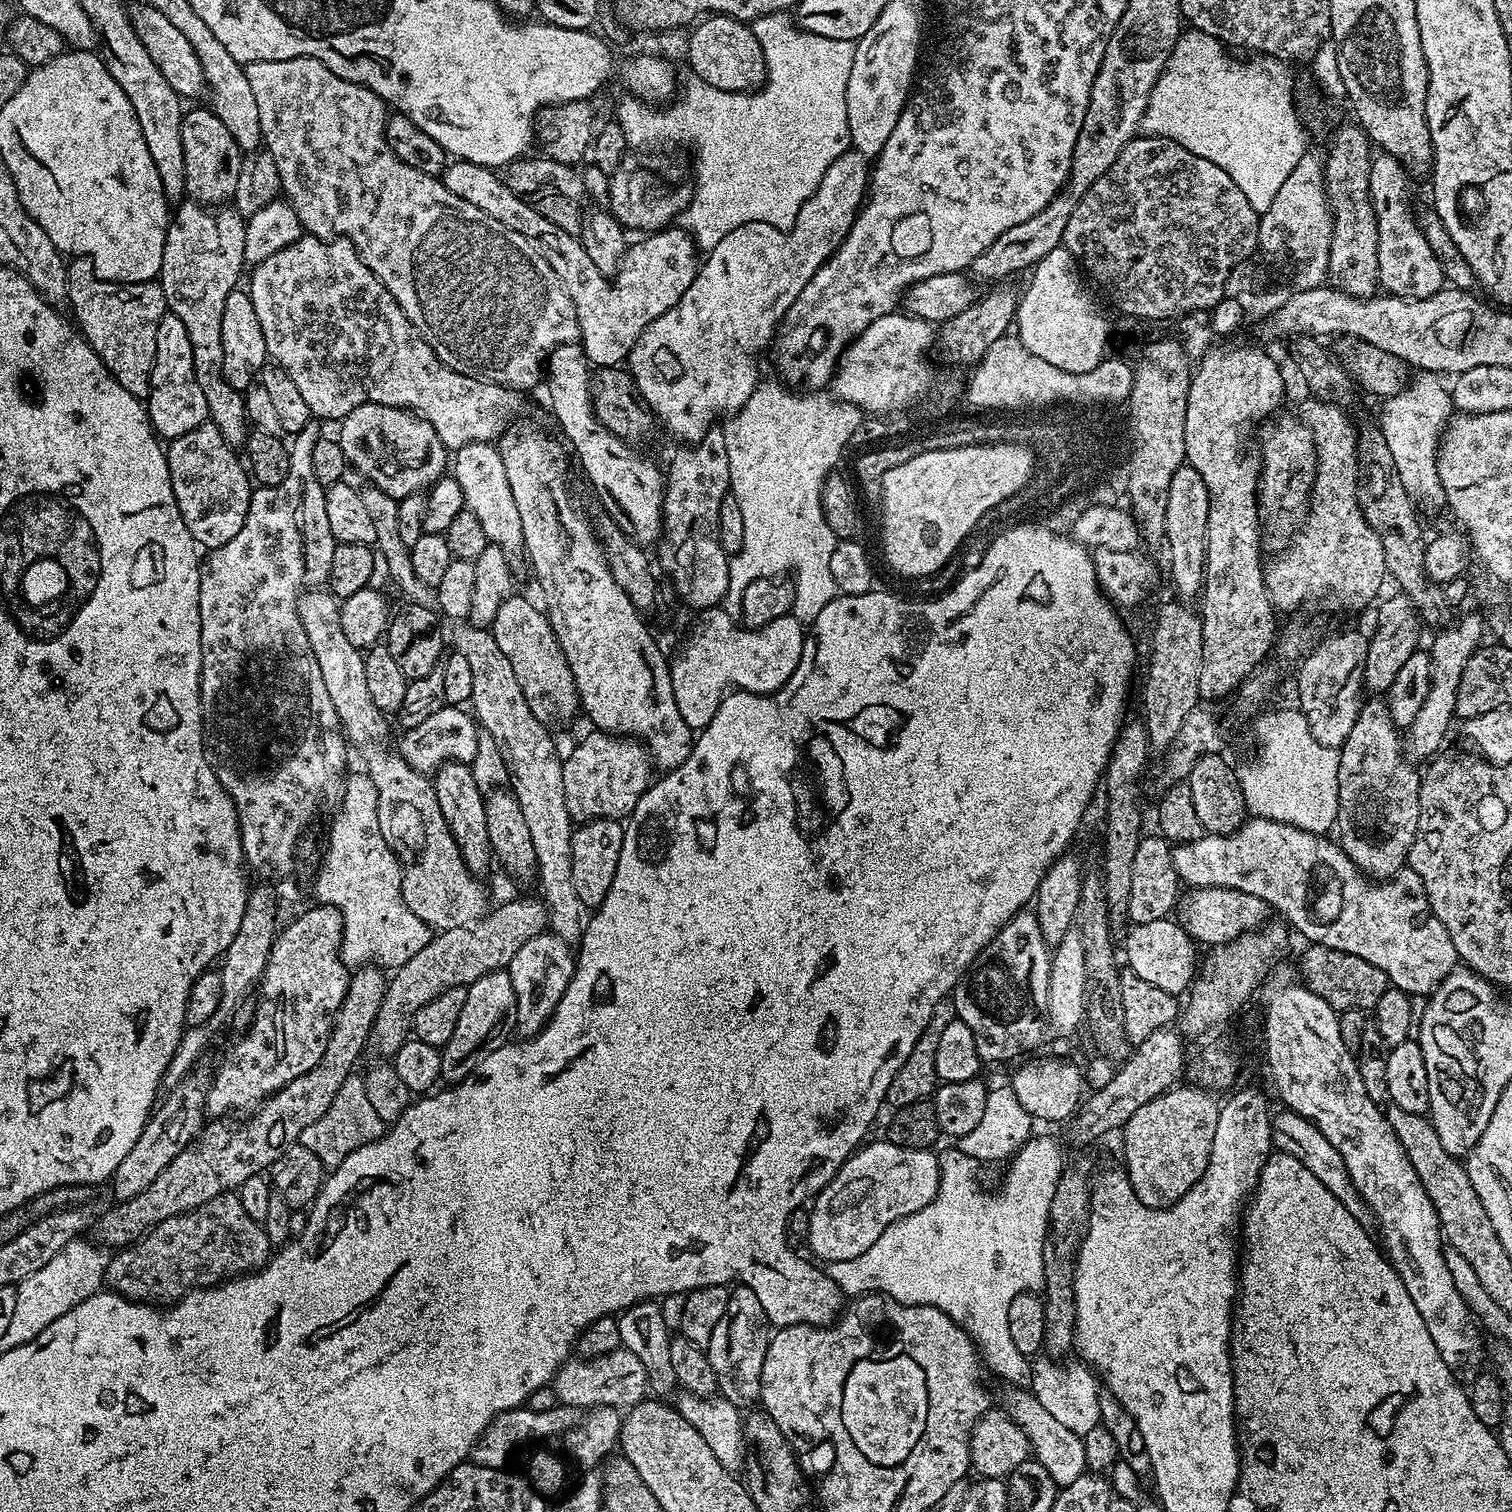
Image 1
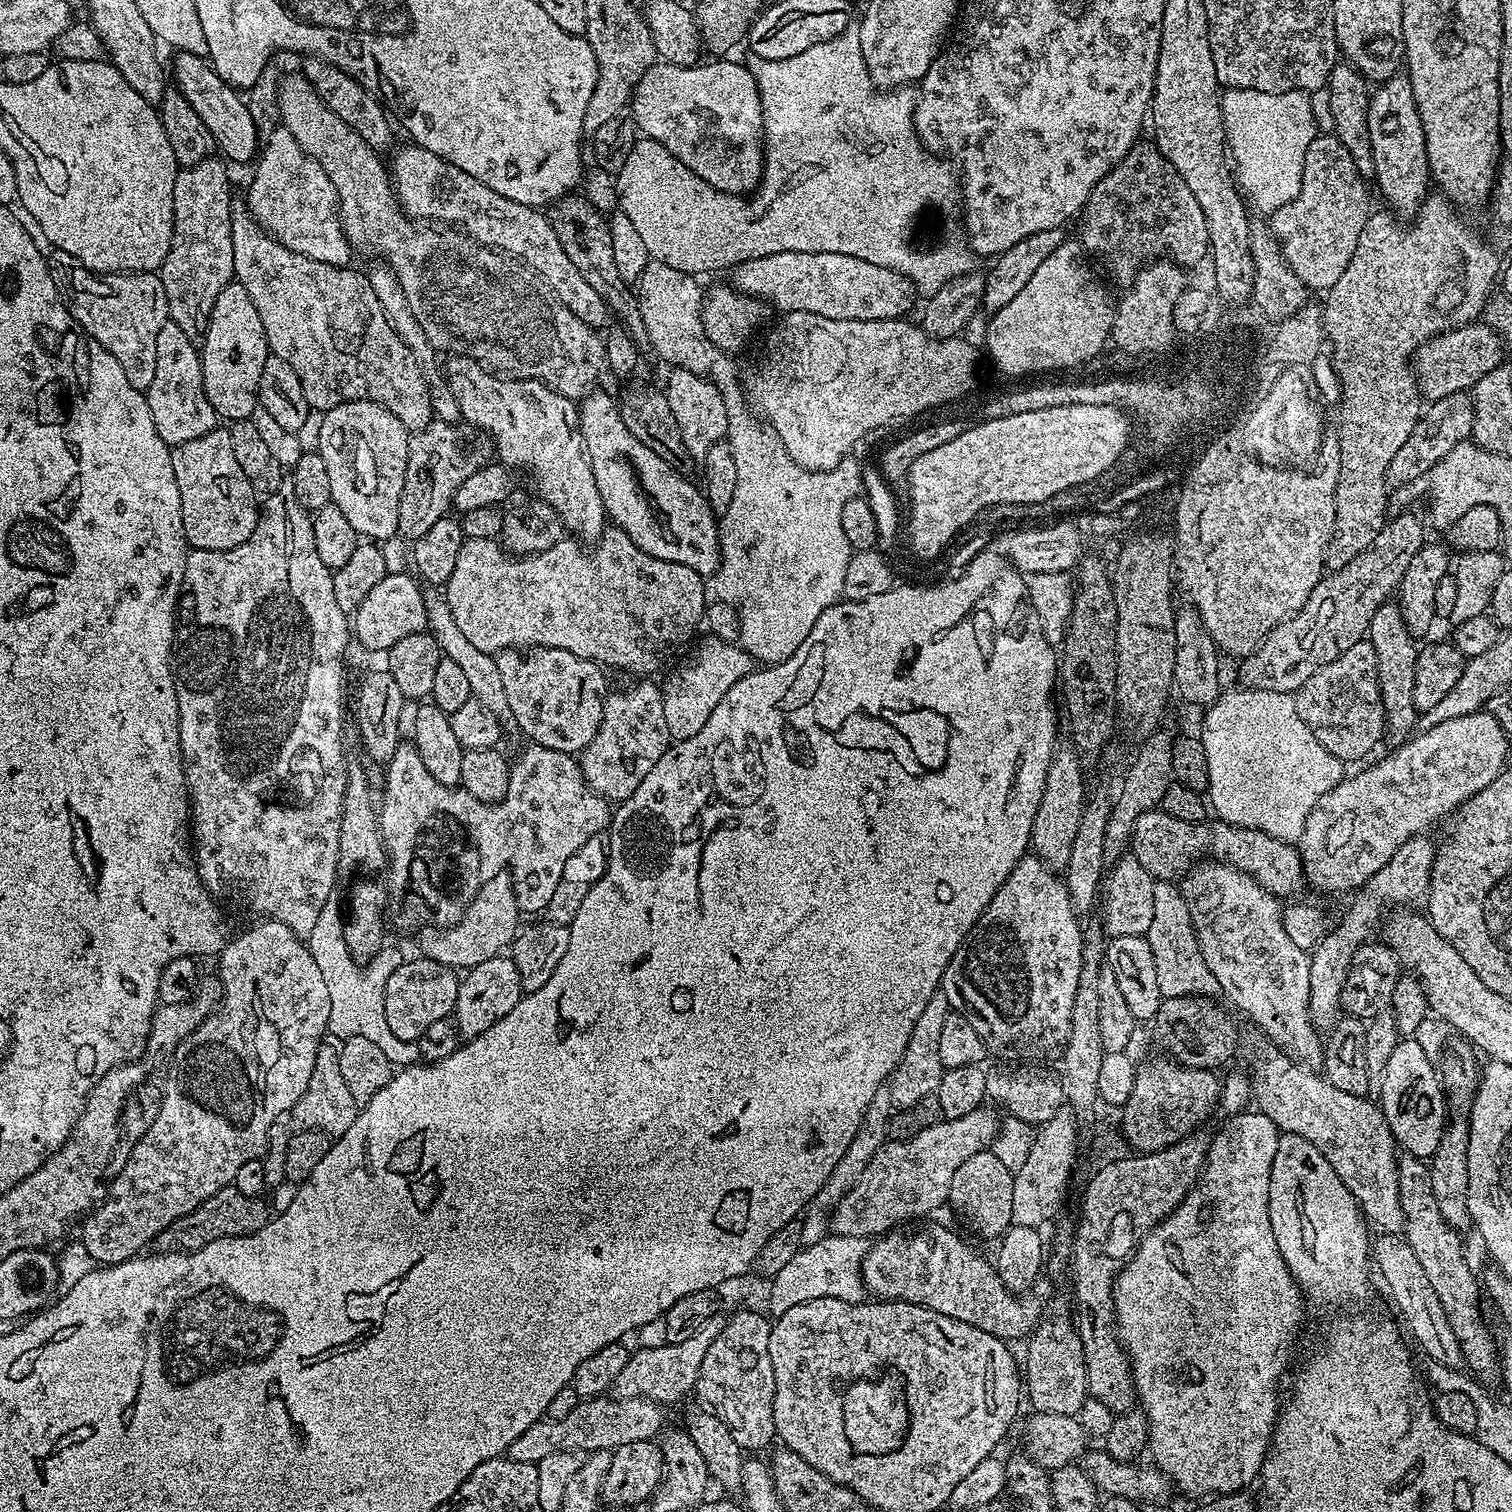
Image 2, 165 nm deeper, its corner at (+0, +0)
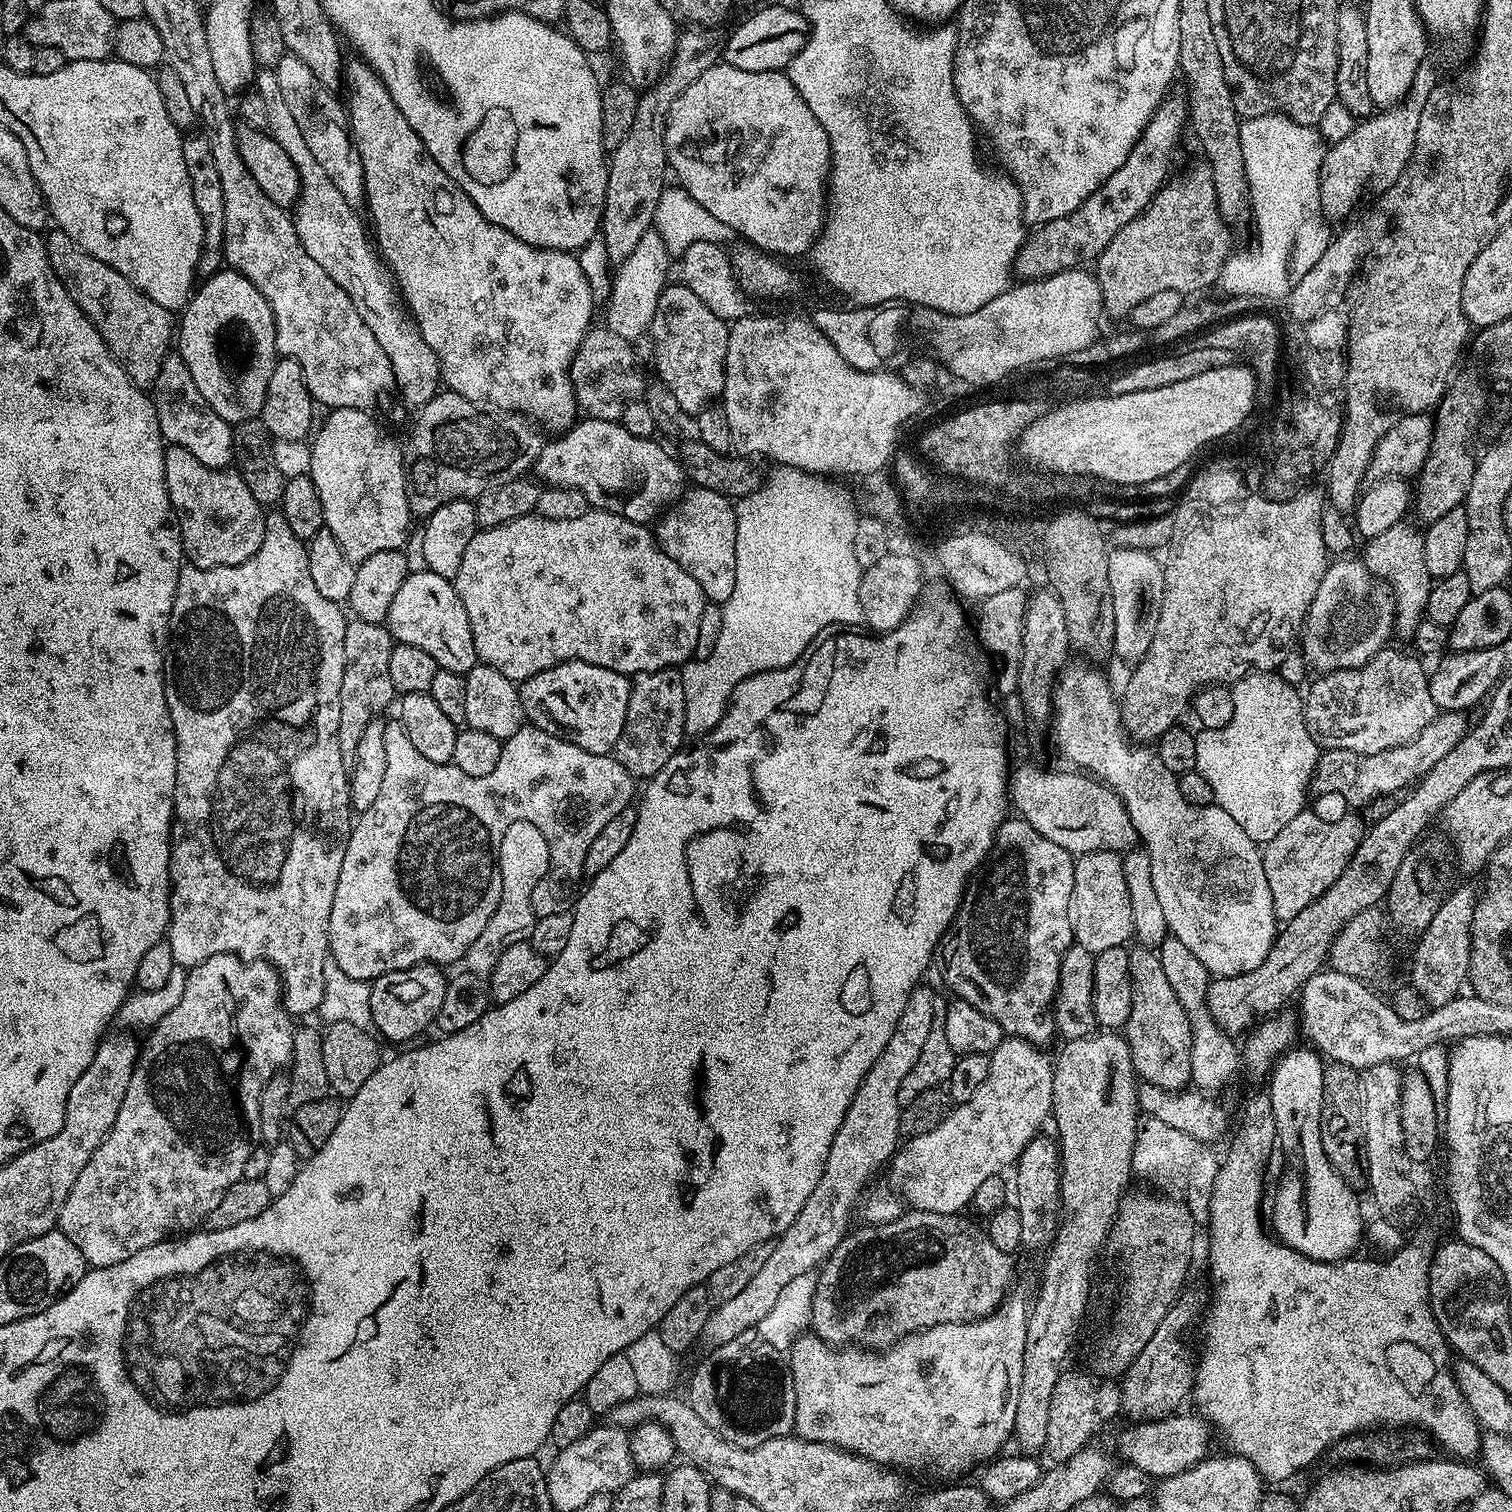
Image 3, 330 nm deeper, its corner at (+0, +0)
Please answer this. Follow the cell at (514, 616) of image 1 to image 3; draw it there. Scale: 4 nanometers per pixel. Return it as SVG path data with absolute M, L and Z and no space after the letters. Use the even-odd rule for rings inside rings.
M567 660L550 670L542 670L519 685L522 710L531 727L546 730L546 734L554 734L574 746L582 746L582 750L590 750L590 754L603 756L609 755L615 749L622 734L631 689L629 677L621 672L606 670L602 666L594 666L581 660Z

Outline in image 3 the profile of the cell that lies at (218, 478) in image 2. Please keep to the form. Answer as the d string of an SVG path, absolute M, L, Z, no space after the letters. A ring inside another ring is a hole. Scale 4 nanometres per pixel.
M174 444L164 450L164 481L172 503L174 523L180 529L180 541L187 563L196 568L238 566L249 560L258 550L258 546L262 546L266 512L254 500L238 471L202 466L202 462L198 462L198 458L190 454L190 450L182 450L182 446Z

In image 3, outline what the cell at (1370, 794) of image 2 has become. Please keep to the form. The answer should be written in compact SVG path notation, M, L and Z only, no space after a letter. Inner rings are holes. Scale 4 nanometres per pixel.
M1305 810L1290 818L1282 830L1263 849L1262 859L1266 870L1266 882L1270 886L1270 898L1274 900L1277 921L1287 922L1294 914L1302 914L1310 902L1330 890L1334 882L1346 870L1360 844L1362 827L1352 816L1344 816L1333 824L1327 824L1311 810Z

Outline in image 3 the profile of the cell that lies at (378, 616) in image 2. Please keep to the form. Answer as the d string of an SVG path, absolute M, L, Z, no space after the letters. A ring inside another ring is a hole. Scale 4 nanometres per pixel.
M433 572L408 573L406 582L402 582L398 594L394 594L394 602L390 602L386 627L395 643L426 650L426 654L434 658L437 668L466 674L478 663L470 618L466 618L466 610L462 607L462 598L458 598L456 585Z

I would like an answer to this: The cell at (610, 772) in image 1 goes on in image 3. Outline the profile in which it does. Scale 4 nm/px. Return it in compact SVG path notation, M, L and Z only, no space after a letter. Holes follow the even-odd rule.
M663 668L653 672L639 672L631 677L630 702L626 706L626 722L622 726L622 734L618 738L614 749L616 761L634 778L650 778L670 762L673 754L681 751L683 740L686 740L684 731L684 715L686 702L682 690L682 678L676 668Z

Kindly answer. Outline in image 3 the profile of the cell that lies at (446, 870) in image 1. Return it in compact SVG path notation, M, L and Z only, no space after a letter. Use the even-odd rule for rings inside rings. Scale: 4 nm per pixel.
M514 822L504 836L502 845L504 857L498 860L498 892L500 888L500 905L492 912L492 917L472 936L472 944L464 954L463 967L475 976L489 977L498 958L509 946L528 940L532 928L537 922L536 908L532 904L534 886L542 882L550 862L550 846L542 838L542 830L534 822Z

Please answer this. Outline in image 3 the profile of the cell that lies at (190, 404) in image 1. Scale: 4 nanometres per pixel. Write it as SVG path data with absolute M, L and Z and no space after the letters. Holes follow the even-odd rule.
M169 354L164 357L162 370L158 370L158 378L150 385L150 395L158 414L160 435L169 445L177 444L182 446L182 450L190 450L190 454L194 454L194 458L198 458L202 466L227 469L233 463L233 425L227 424L209 406L206 398L202 398L180 355Z

